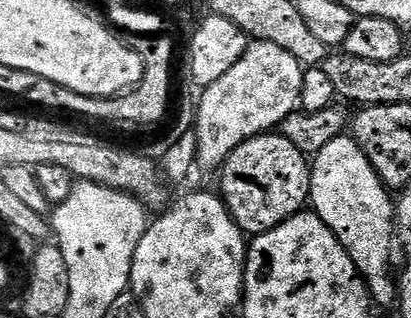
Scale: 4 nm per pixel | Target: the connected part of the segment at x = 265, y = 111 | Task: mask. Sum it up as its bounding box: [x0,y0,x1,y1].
[195,41,306,172]

